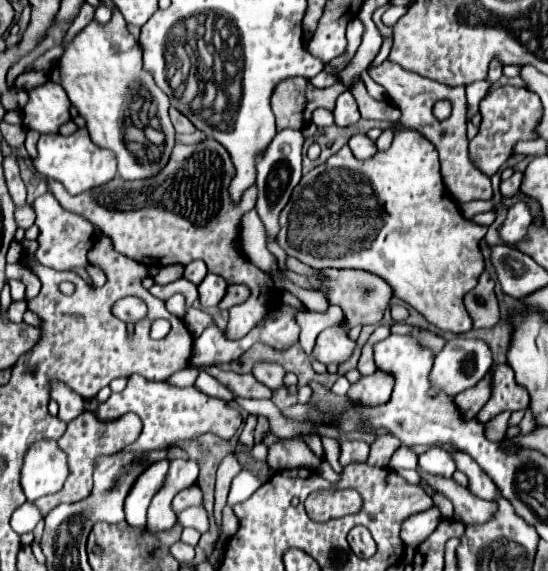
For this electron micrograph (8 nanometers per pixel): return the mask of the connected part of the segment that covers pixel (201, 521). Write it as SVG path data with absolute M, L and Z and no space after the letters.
M202 505L198 507L188 507L178 515L178 521L182 527L194 527L196 531L208 531L208 513Z

